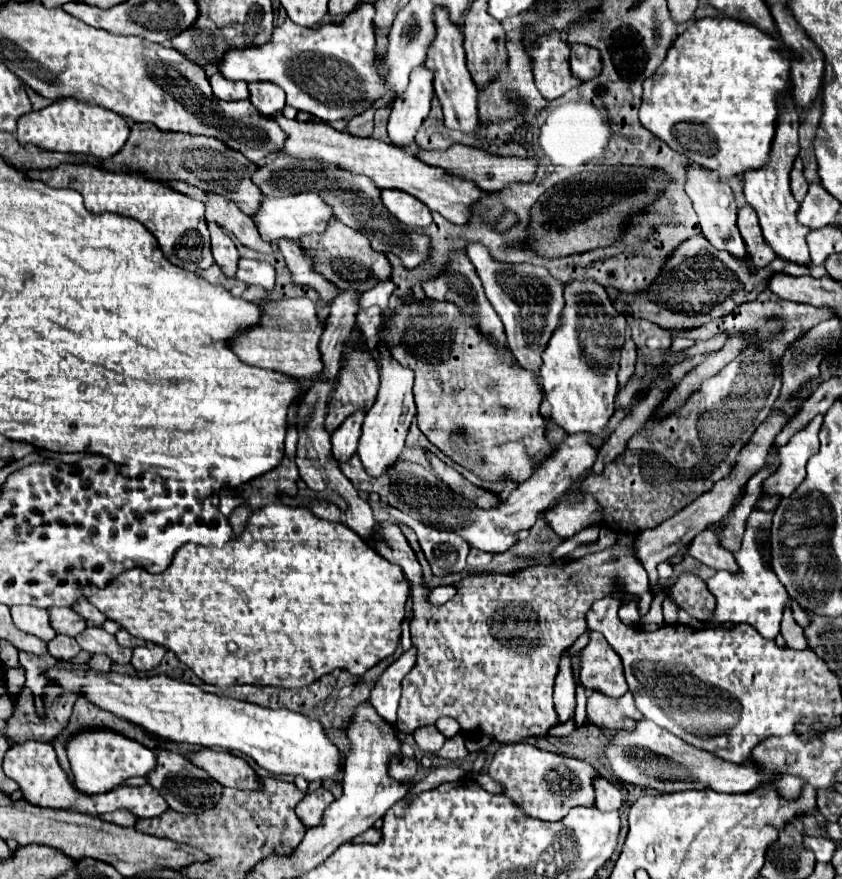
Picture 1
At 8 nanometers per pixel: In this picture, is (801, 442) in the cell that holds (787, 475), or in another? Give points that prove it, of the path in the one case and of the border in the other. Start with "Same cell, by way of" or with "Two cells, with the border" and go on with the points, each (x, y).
Same cell, by way of (789, 459)

